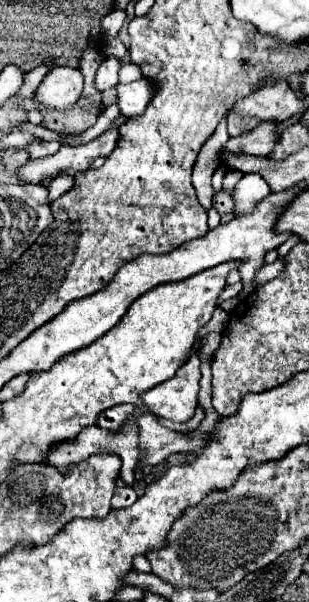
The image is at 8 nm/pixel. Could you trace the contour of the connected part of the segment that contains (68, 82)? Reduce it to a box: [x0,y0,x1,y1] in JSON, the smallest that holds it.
[22,66,83,110]

